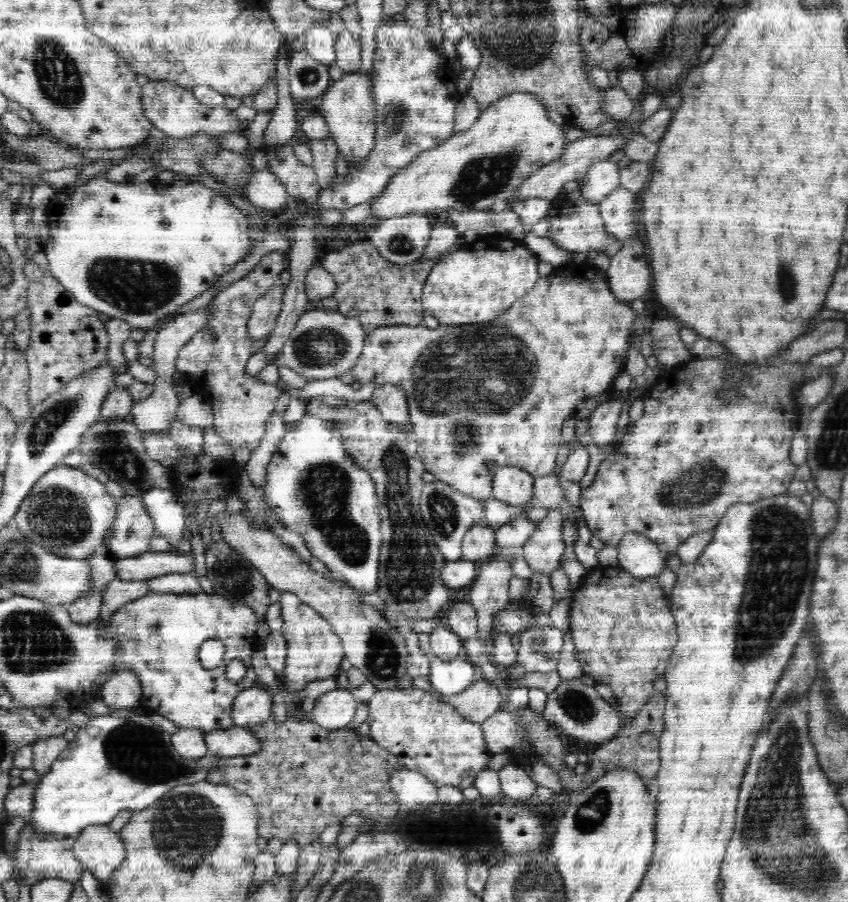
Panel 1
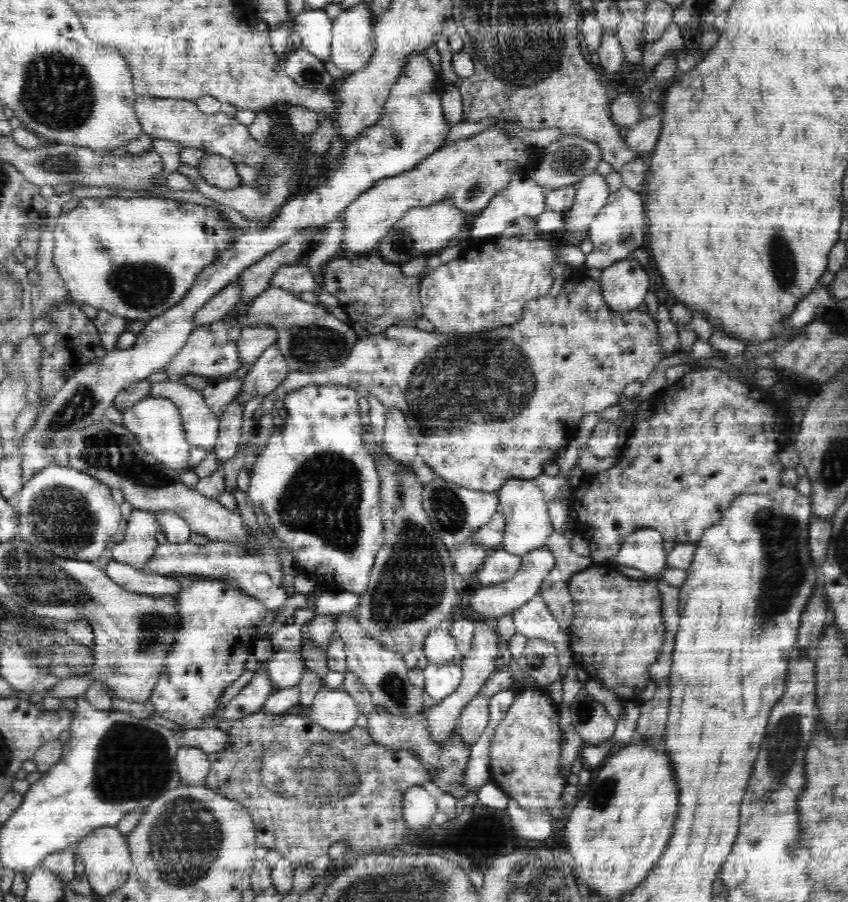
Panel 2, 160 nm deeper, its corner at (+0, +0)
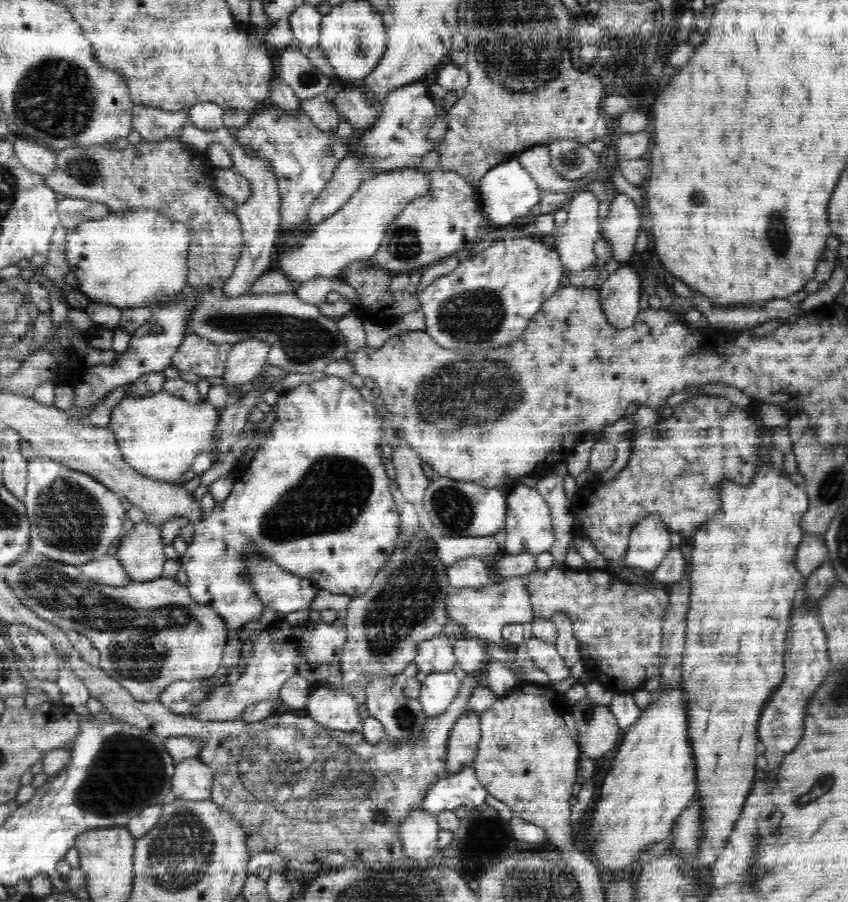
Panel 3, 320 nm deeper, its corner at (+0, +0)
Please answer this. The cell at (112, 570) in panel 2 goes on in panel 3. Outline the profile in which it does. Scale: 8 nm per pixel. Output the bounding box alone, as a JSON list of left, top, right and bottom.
[82,556,131,586]

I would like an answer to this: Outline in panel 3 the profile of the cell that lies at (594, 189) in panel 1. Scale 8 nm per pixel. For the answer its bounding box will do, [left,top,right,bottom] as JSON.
[554,191,600,276]

